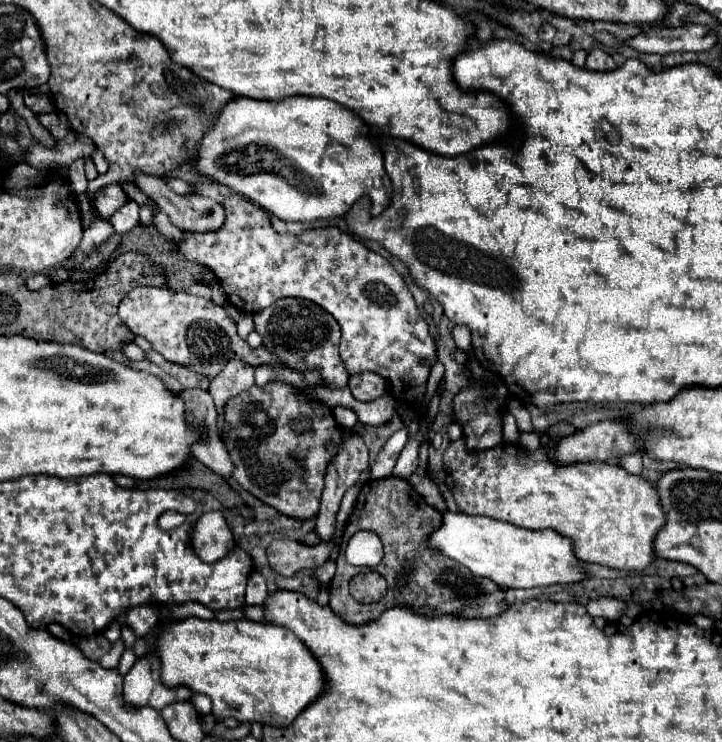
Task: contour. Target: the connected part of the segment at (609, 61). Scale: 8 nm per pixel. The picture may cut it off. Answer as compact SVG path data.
M592 49L588 51L588 57L586 57L586 69L592 69L592 71L612 71L616 67L614 59L602 51L602 49Z

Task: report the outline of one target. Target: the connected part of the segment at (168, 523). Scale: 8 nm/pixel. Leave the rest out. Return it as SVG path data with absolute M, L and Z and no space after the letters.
M166 511L166 513L162 513L160 515L160 519L158 519L158 527L160 529L176 529L176 527L180 527L184 523L184 515L182 513L176 513L176 511Z

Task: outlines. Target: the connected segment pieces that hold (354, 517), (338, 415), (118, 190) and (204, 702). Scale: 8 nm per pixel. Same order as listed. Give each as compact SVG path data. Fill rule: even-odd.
M386 477L386 479L370 479L360 489L360 495L356 499L356 505L352 509L352 515L346 521L344 535L340 541L340 553L336 559L336 575L330 583L330 607L334 613L342 615L348 623L360 625L366 621L376 619L386 609L394 605L408 605L416 613L422 615L444 615L452 613L458 617L496 617L502 611L506 611L508 603L500 595L500 587L492 583L490 579L478 577L472 571L468 571L464 565L438 555L436 551L426 547L426 535L434 531L440 525L442 513L430 507L406 479L398 477ZM358 531L374 531L380 541L384 543L384 559L376 567L352 567L346 563L344 549L348 539ZM366 571L376 571L384 575L388 581L388 593L378 603L358 603L348 593L348 581L350 577Z
M334 407L332 413L334 413L336 423L340 427L344 427L344 429L352 429L358 423L358 415L352 409L348 409L348 407Z
M110 183L102 187L96 195L96 211L102 219L110 219L126 201L128 197L124 195L120 183Z
M194 693L192 697L190 697L190 703L196 707L196 711L200 713L200 715L208 715L210 713L210 699L206 697L206 695L198 695L198 693Z

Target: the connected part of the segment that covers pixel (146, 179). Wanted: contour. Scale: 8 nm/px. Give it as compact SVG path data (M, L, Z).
M136 173L134 183L182 231L214 231L224 223L224 209L208 197L178 195L164 179L144 173Z

